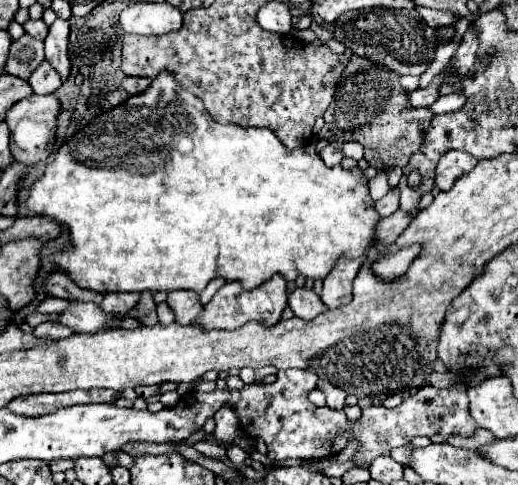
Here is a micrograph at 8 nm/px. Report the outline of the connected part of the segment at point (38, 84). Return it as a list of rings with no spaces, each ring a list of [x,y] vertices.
[[[42,61],[40,67],[30,75],[28,83],[34,89],[34,93],[48,95],[48,93],[54,93],[62,85],[62,79],[48,61]]]

